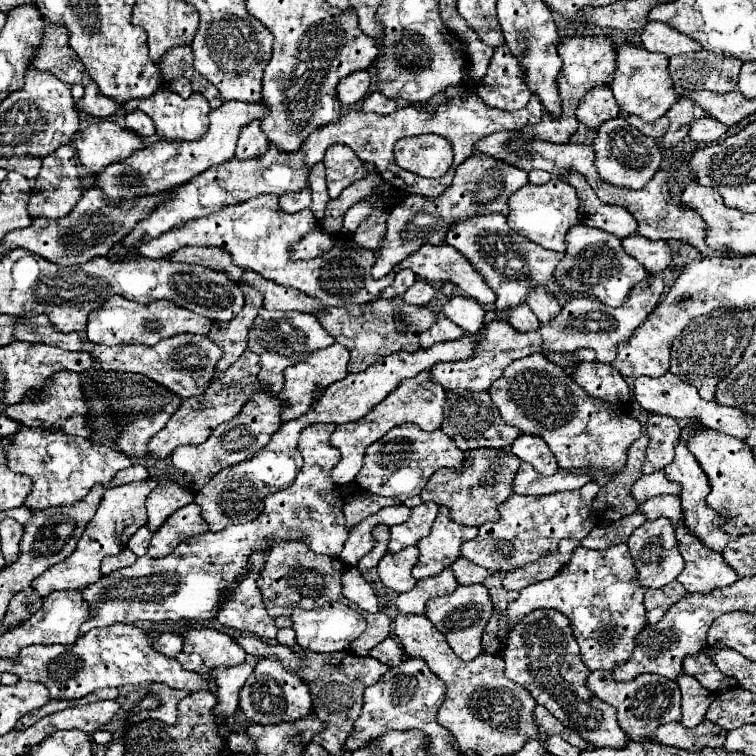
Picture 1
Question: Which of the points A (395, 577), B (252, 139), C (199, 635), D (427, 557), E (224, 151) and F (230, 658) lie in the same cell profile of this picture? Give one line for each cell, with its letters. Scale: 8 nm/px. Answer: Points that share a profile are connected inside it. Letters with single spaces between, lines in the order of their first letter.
A
B
C F
D
E

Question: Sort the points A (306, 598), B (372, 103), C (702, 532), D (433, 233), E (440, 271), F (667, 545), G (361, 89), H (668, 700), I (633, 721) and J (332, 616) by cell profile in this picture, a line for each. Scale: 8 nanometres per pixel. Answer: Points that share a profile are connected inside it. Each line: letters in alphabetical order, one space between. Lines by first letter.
A
B
C
D
E
F
G
H I
J

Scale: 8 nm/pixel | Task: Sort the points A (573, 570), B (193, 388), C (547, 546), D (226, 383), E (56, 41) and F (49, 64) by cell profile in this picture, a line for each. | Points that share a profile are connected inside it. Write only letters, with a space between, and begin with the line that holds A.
A
B
C
D
E F

